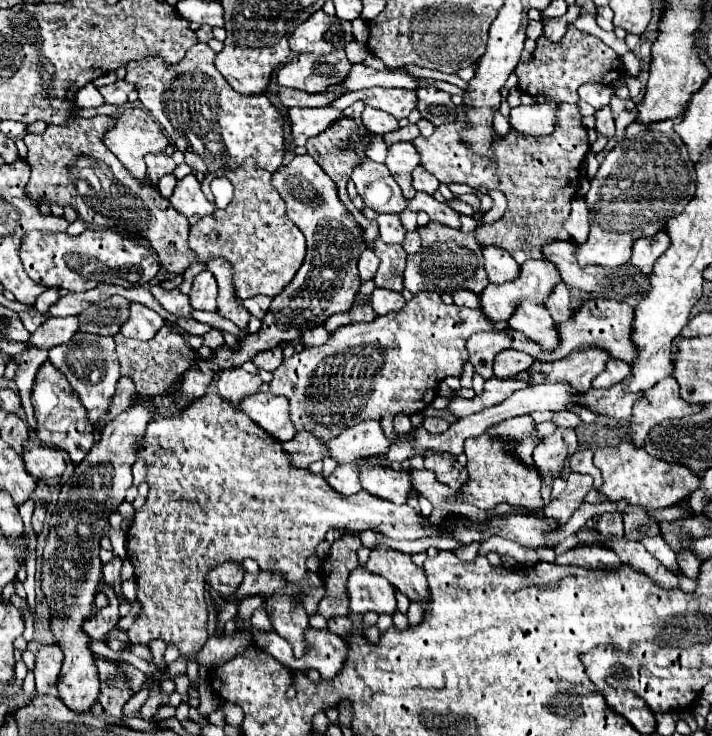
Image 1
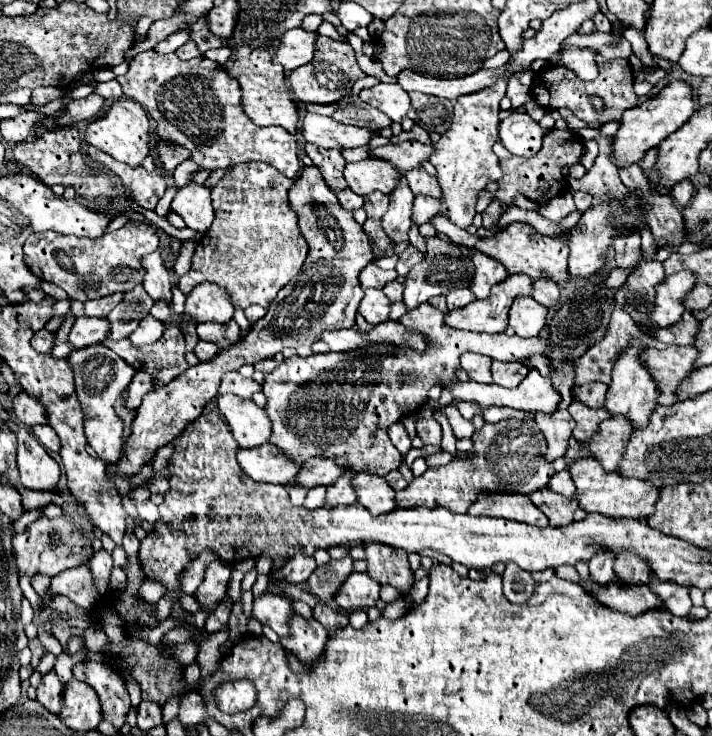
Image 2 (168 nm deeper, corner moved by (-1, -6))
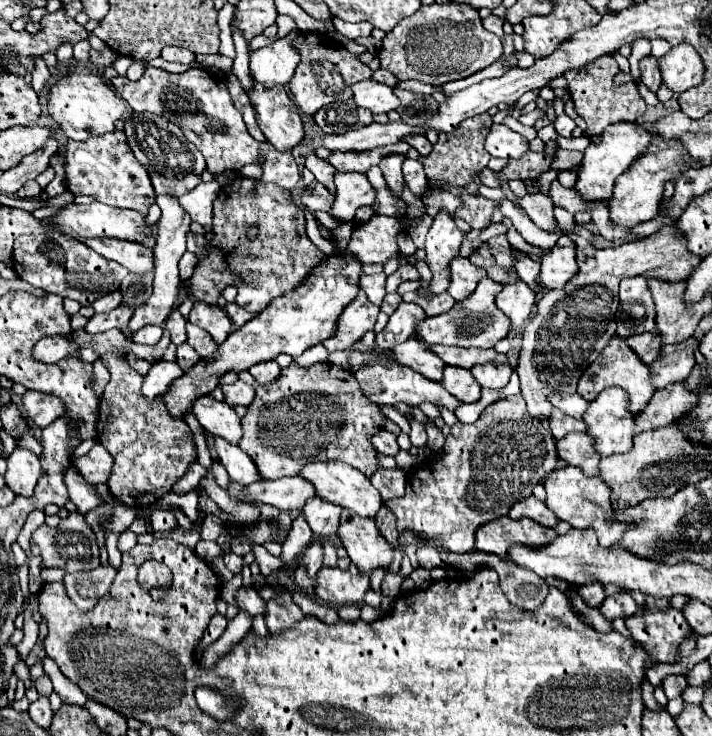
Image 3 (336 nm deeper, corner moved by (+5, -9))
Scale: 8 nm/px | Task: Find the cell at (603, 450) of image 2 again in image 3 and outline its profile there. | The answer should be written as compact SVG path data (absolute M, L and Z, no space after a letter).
M570 433L564 439L556 441L558 455L568 463L582 467L586 475L600 475L598 463L600 463L600 453L594 449L594 439L588 433Z

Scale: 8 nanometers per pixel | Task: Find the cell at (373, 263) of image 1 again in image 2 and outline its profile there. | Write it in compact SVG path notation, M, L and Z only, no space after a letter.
M370 262L370 264L362 270L362 274L360 274L360 284L362 284L364 290L368 290L368 288L384 288L384 284L396 280L396 276L398 276L396 270L384 272L384 270L380 270L374 262Z

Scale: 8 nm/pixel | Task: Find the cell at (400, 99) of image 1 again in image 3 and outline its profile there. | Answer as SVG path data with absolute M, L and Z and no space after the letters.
M368 79L362 83L354 83L352 91L354 91L356 105L370 109L374 115L390 113L400 107L400 99L394 95L392 87L388 87L384 83L376 83L376 81Z

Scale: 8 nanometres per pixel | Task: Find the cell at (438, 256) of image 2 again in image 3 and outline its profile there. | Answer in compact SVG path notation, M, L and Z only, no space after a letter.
M400 303L400 307L390 315L388 325L376 335L376 345L382 349L392 349L394 345L406 341L422 319L426 319L426 313L420 305Z

